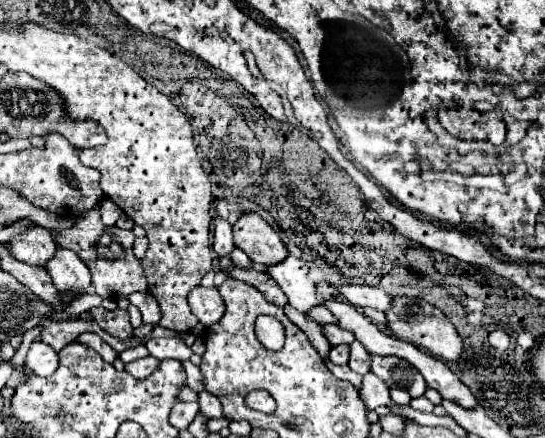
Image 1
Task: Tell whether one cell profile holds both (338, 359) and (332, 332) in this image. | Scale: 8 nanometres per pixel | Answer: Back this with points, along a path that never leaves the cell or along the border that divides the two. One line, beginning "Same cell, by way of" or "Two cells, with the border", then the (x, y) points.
Two cells, with the border (331, 347), (342, 344), (350, 346)

